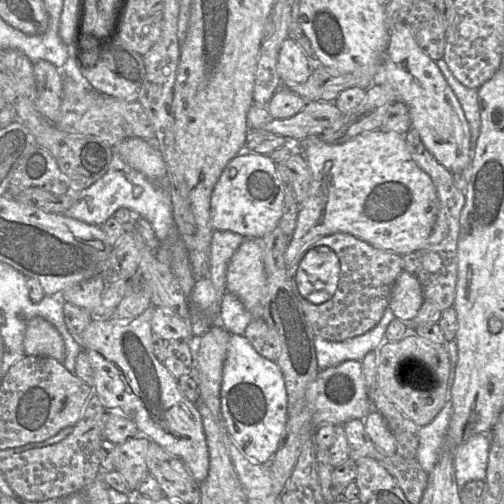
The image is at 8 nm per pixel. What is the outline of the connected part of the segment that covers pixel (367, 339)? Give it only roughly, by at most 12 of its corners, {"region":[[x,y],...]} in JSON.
{"region":[[387,307],[379,323],[362,335],[329,341],[315,335],[319,370],[361,361],[378,350],[394,318]]}

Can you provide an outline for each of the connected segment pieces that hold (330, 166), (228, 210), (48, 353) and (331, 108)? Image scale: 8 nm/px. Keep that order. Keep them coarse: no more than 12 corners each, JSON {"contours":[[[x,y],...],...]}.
{"contours":[[[406,135],[307,142],[285,251],[335,233],[401,256],[438,197]],[[242,147],[211,195],[214,230],[262,239],[284,187],[269,155]],[[40,316],[27,323],[25,356],[65,358],[58,330]],[[310,101],[294,116],[262,130],[304,139],[343,114],[336,103]]]}

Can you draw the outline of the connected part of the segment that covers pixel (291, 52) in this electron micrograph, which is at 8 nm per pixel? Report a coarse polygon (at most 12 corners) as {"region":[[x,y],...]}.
{"region":[[287,37],[277,72],[285,85],[304,83],[314,67],[300,46]]}

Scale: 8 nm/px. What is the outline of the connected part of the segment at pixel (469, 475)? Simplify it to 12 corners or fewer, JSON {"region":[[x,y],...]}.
{"region":[[478,433],[453,450],[460,493],[486,479],[490,445]]}

